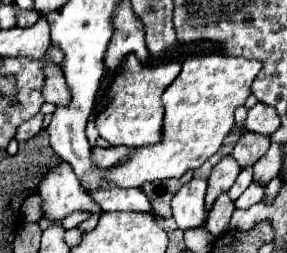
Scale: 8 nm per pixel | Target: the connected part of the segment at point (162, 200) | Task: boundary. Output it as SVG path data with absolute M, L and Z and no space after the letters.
M192 171L184 173L180 179L162 179L160 183L144 183L140 189L146 193L146 197L152 203L152 209L156 211L158 217L170 217L172 209L170 209L170 201L174 197L174 193L188 183L194 177Z

